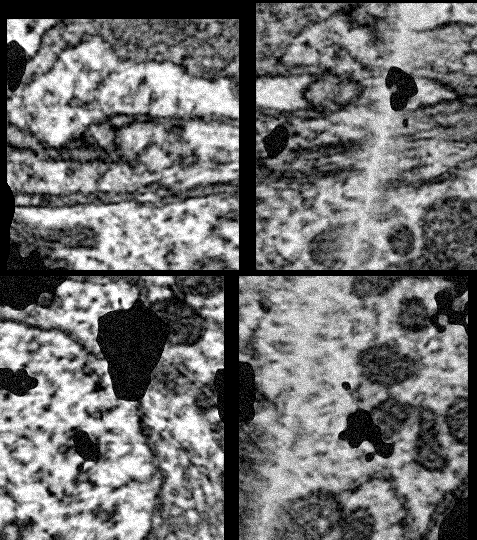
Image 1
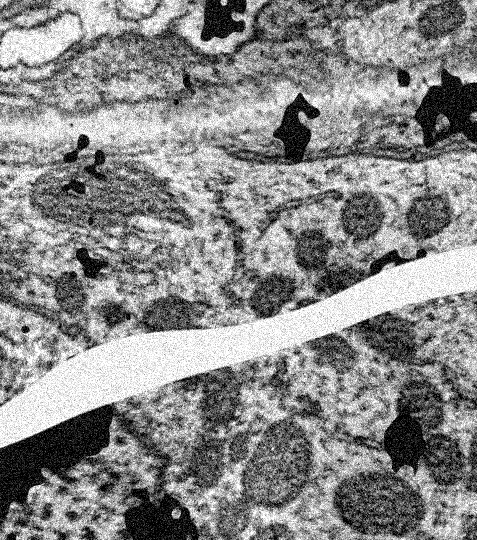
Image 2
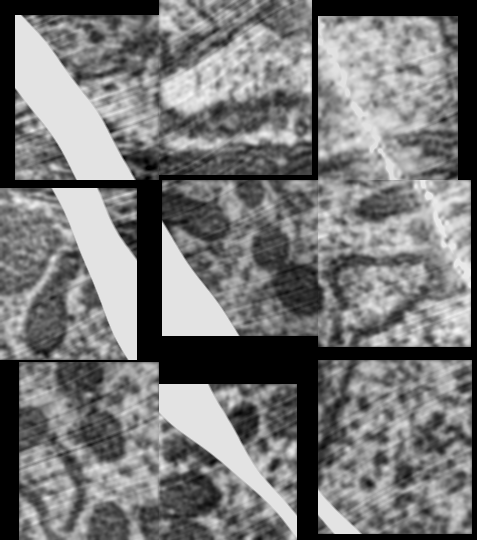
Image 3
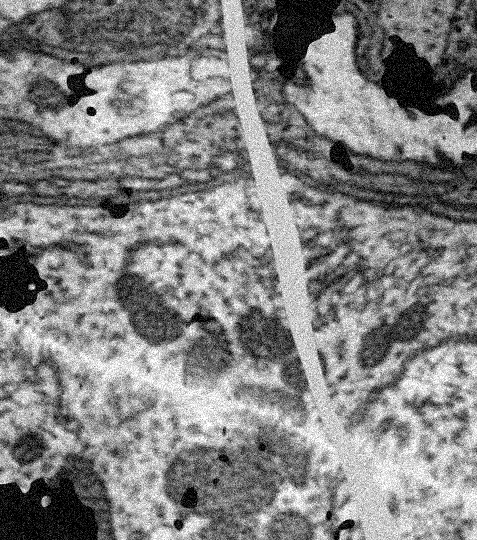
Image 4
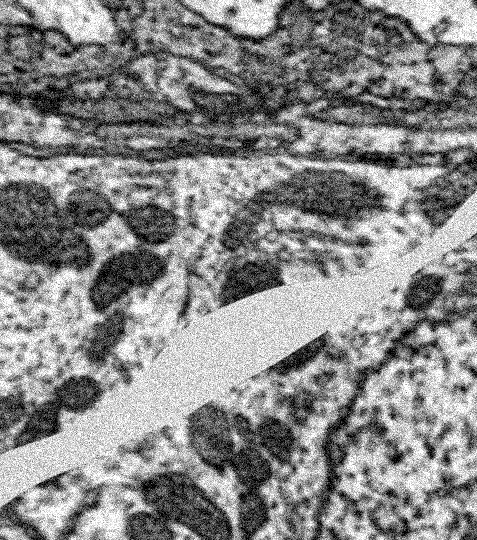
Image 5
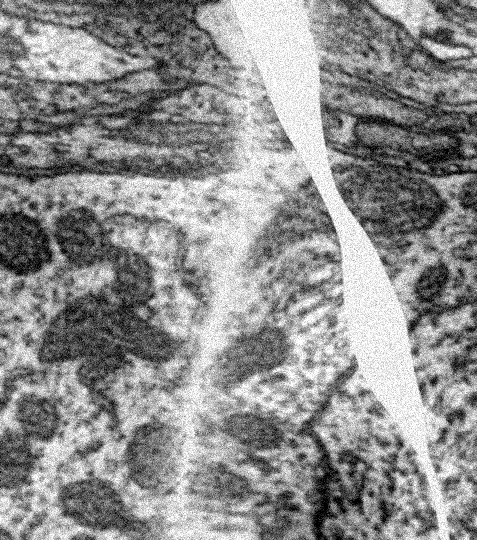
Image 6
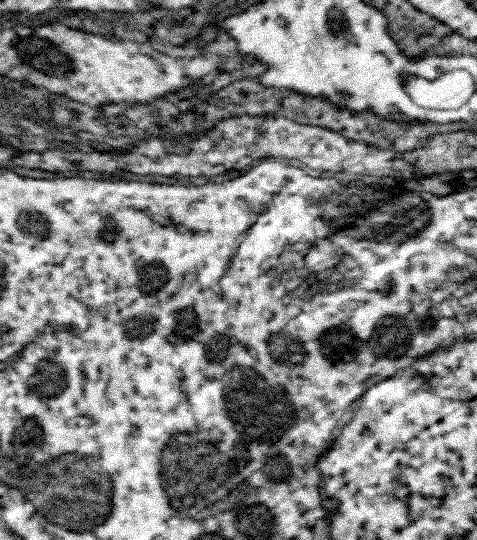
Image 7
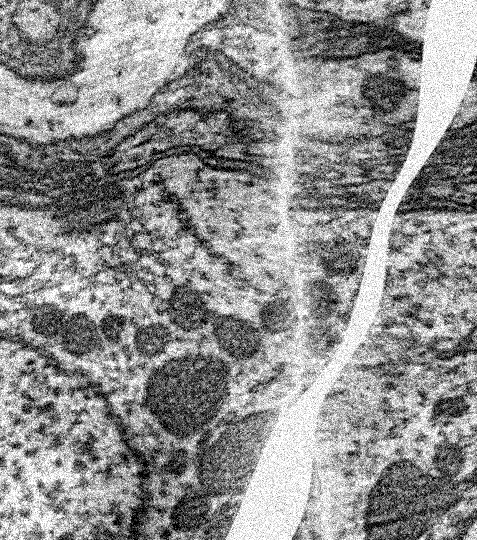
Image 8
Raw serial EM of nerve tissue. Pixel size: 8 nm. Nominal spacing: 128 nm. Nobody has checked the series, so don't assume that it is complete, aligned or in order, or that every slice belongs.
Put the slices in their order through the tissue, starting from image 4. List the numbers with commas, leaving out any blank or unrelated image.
4, 8, 7, 2, 6, 5, 1, 3

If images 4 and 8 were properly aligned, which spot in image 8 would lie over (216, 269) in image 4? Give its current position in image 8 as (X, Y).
(213, 255)

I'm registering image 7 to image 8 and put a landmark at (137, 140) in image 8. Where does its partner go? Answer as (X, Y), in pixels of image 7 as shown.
(321, 153)

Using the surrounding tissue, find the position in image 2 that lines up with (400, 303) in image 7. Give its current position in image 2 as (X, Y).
(65, 276)

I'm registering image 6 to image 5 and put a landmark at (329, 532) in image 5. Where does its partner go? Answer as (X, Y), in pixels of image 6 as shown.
(330, 493)

